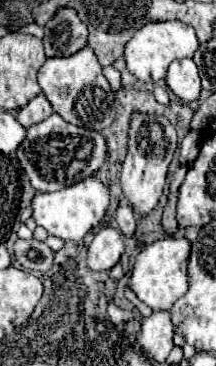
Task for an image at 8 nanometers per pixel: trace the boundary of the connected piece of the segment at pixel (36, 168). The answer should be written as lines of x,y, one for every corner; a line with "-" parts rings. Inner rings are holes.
51,114
27,130
27,138
17,148
17,158
37,192
55,192
93,176
107,160
107,144
101,132
73,126
61,116

